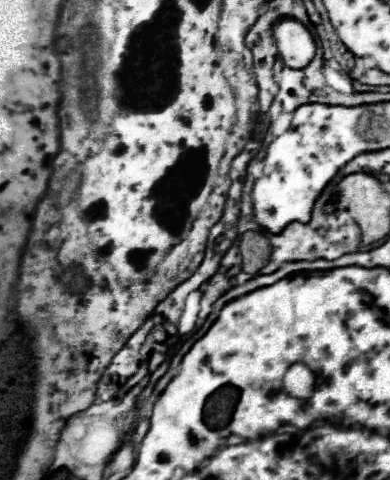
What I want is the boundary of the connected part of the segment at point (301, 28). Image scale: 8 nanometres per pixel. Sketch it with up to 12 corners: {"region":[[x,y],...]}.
{"region":[[296,18],[272,24],[288,68],[306,68],[316,54],[310,30]]}

